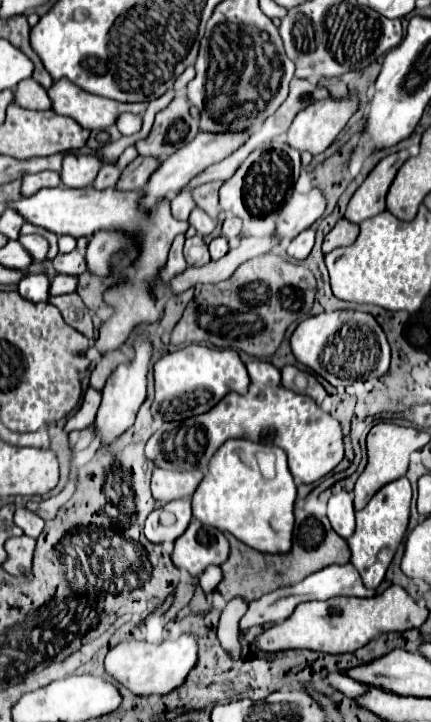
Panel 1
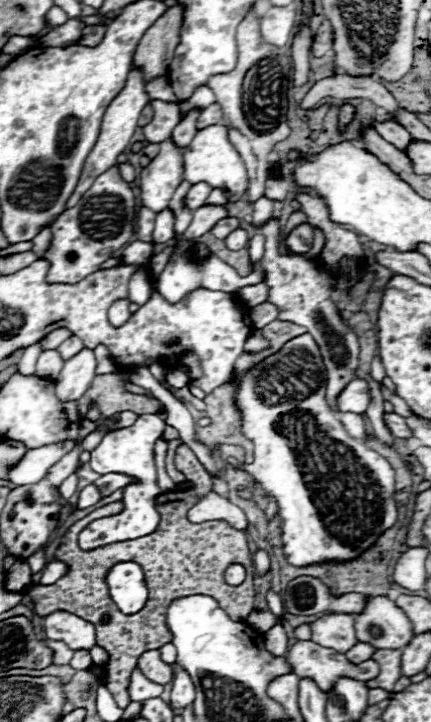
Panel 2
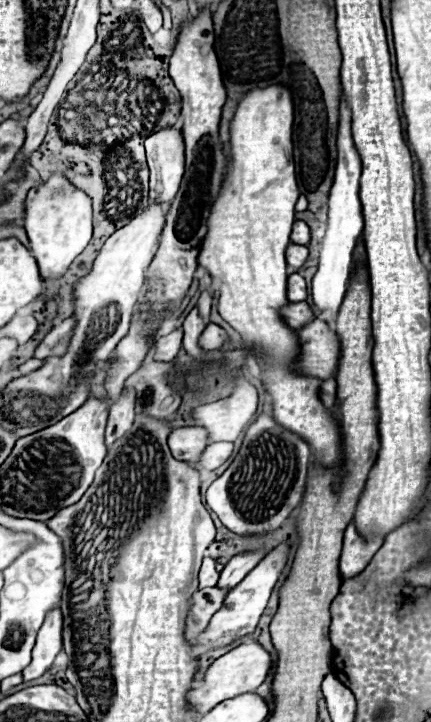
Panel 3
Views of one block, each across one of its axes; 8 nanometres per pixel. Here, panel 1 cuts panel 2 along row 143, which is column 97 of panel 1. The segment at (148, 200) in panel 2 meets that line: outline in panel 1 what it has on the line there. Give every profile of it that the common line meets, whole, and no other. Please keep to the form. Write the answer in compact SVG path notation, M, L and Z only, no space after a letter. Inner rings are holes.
M66 154L60 170L62 184L66 188L86 188L88 182L98 174L100 164L90 154Z

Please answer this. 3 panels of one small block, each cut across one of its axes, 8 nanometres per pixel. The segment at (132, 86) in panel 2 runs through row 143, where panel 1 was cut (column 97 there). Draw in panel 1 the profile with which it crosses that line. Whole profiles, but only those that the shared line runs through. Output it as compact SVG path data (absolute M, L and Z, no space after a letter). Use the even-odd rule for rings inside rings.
M66 78L60 82L54 82L48 94L52 98L54 112L76 120L82 128L88 128L88 130L108 130L110 126L116 124L120 114L124 112L144 114L148 106L144 102L122 104L116 100L106 100L106 98L88 94L80 90L76 84L68 82Z

